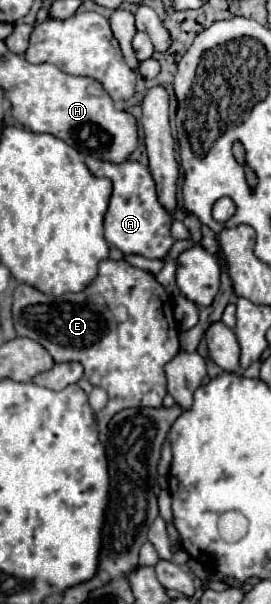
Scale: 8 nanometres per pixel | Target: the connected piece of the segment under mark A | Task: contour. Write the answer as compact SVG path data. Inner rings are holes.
M87 157L87 167L91 169L93 175L109 177L113 181L113 195L111 195L111 203L109 203L109 209L107 209L107 215L105 215L105 239L107 239L107 243L115 245L125 255L143 255L147 259L165 257L165 253L173 245L173 237L169 233L173 221L171 221L171 215L157 201L155 183L153 183L153 177L151 177L149 169L141 163L137 163L137 161L131 161L131 159L127 159L123 163L109 163L109 161L93 159L93 157Z

